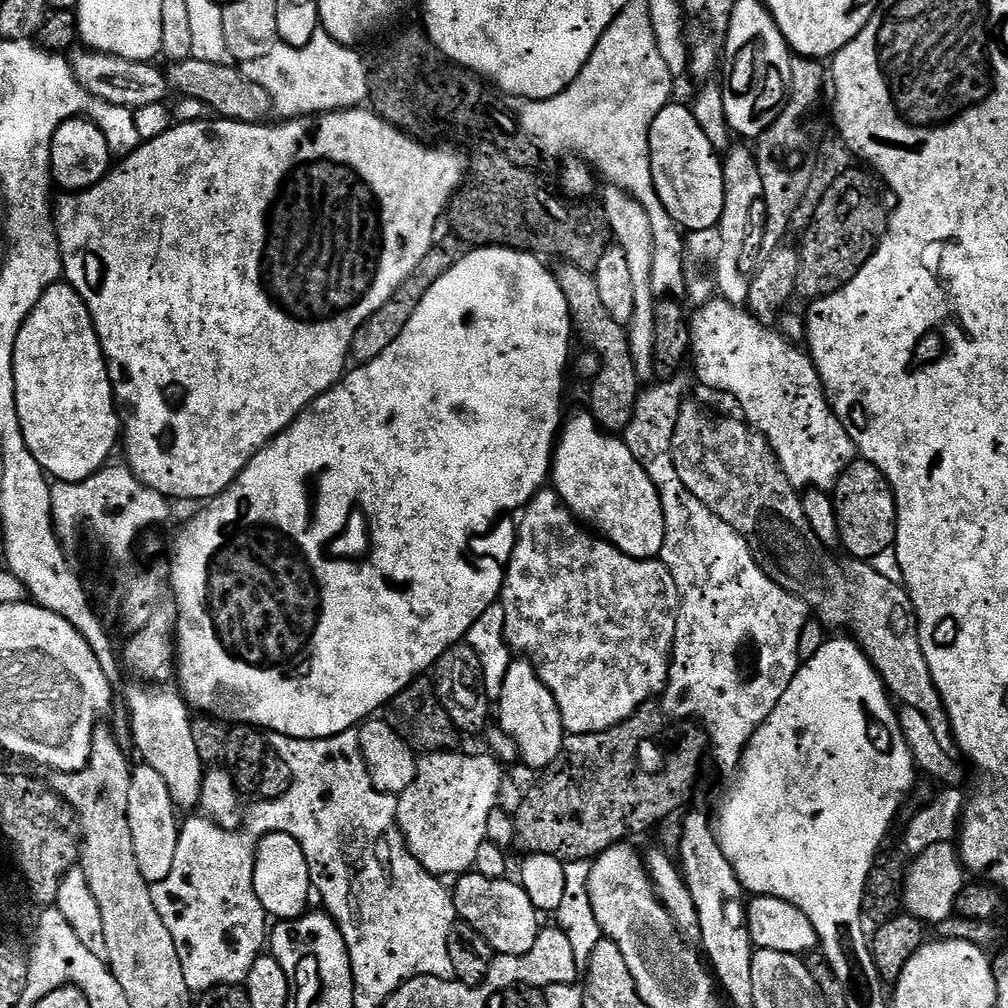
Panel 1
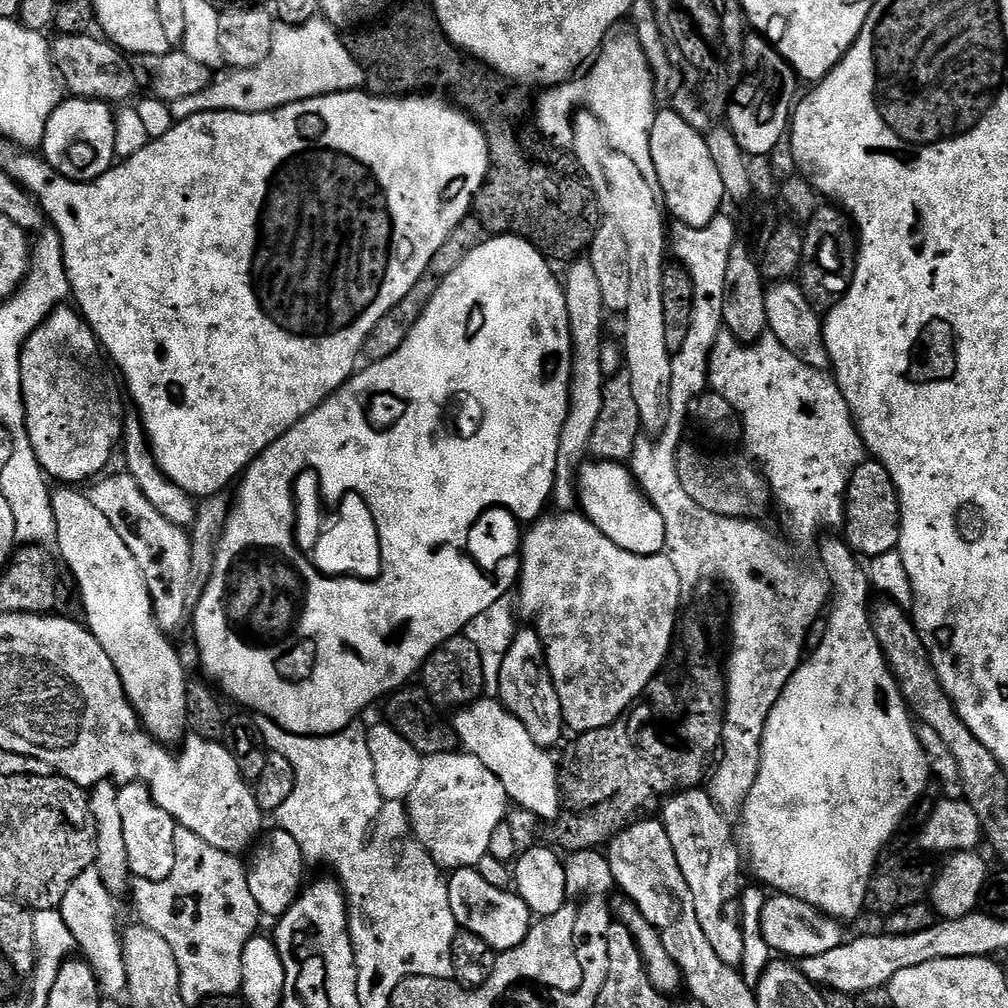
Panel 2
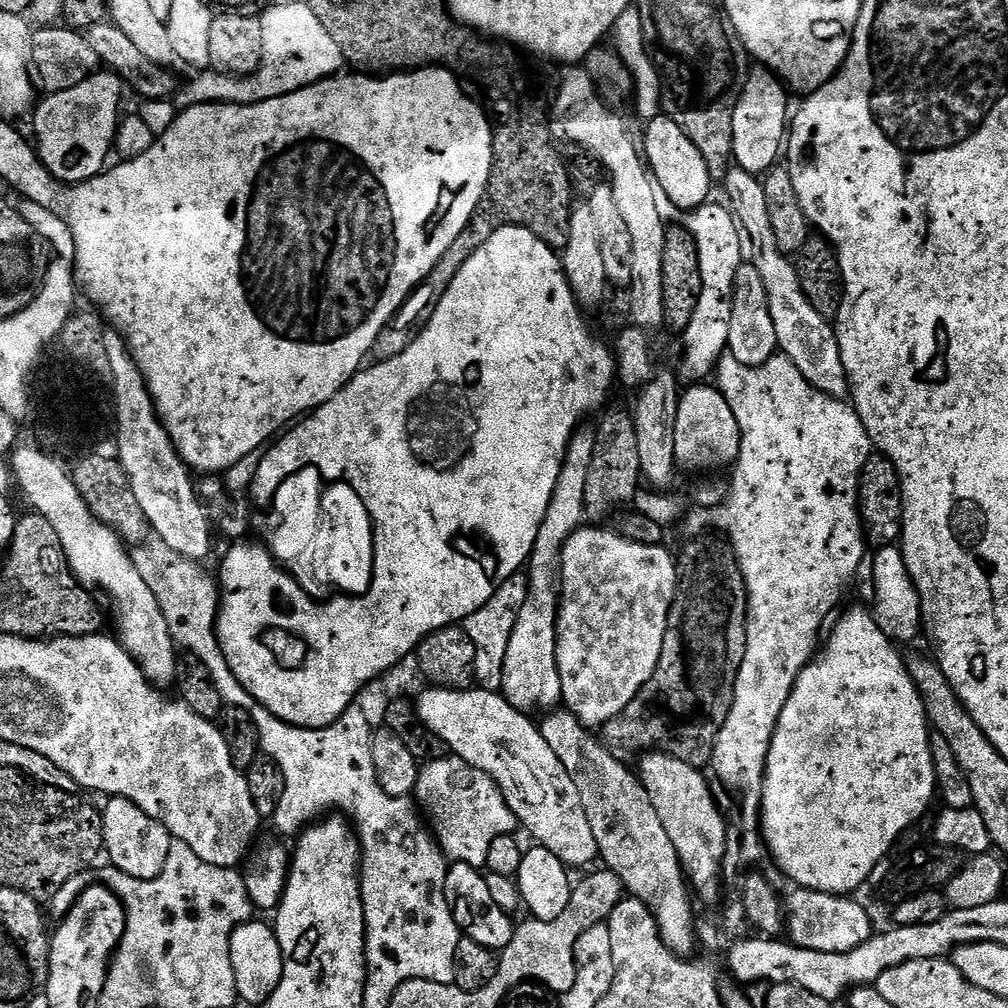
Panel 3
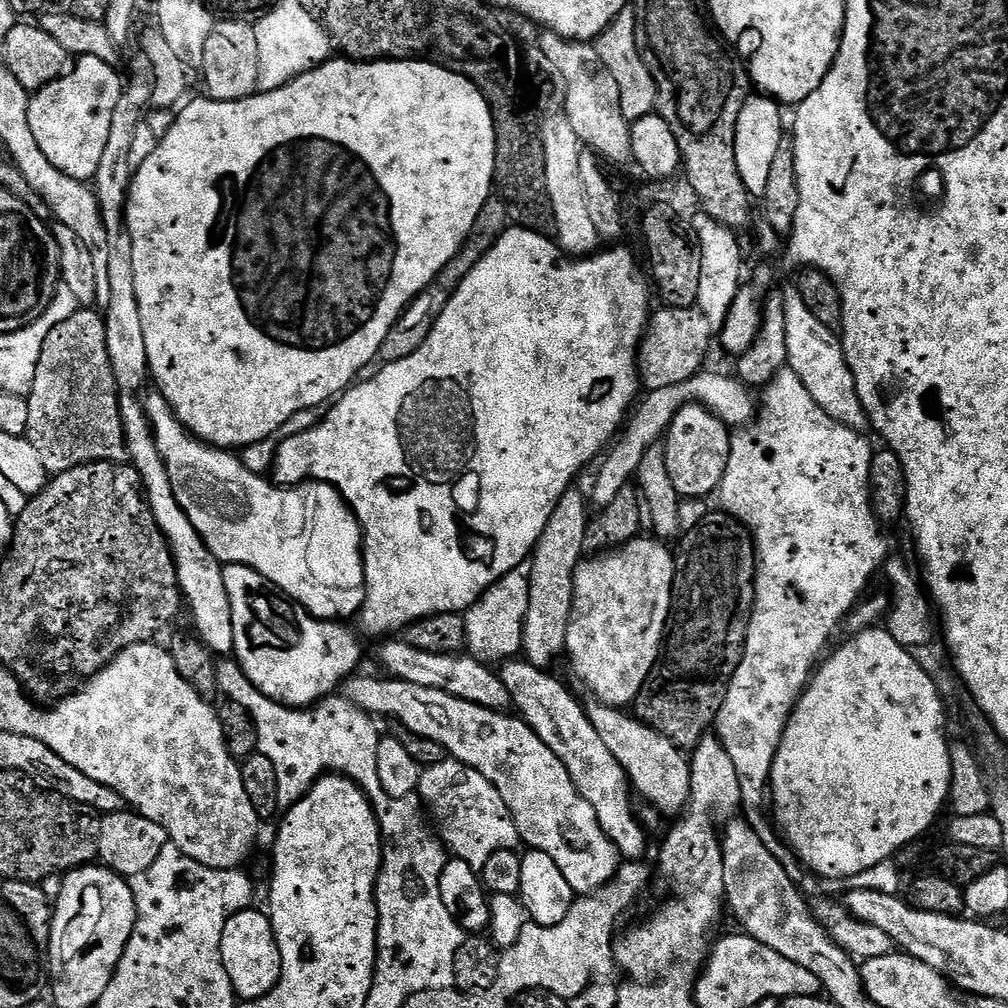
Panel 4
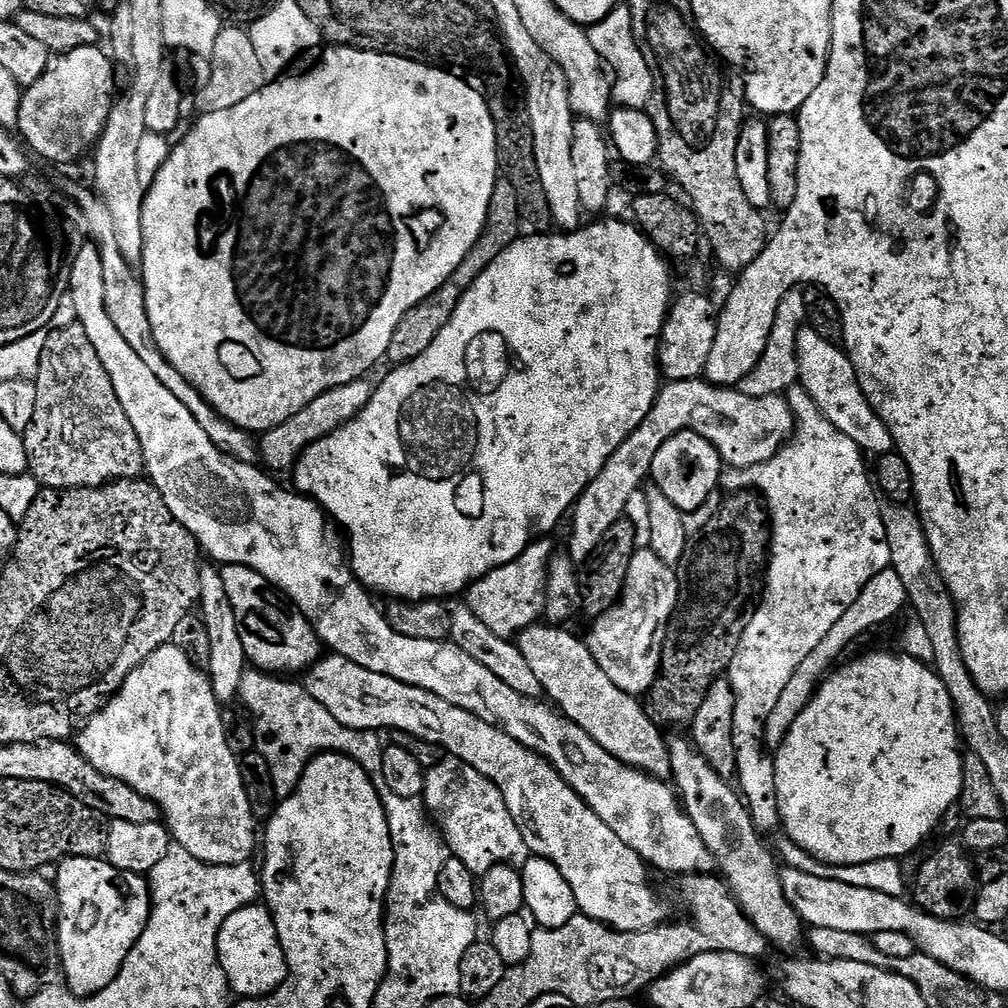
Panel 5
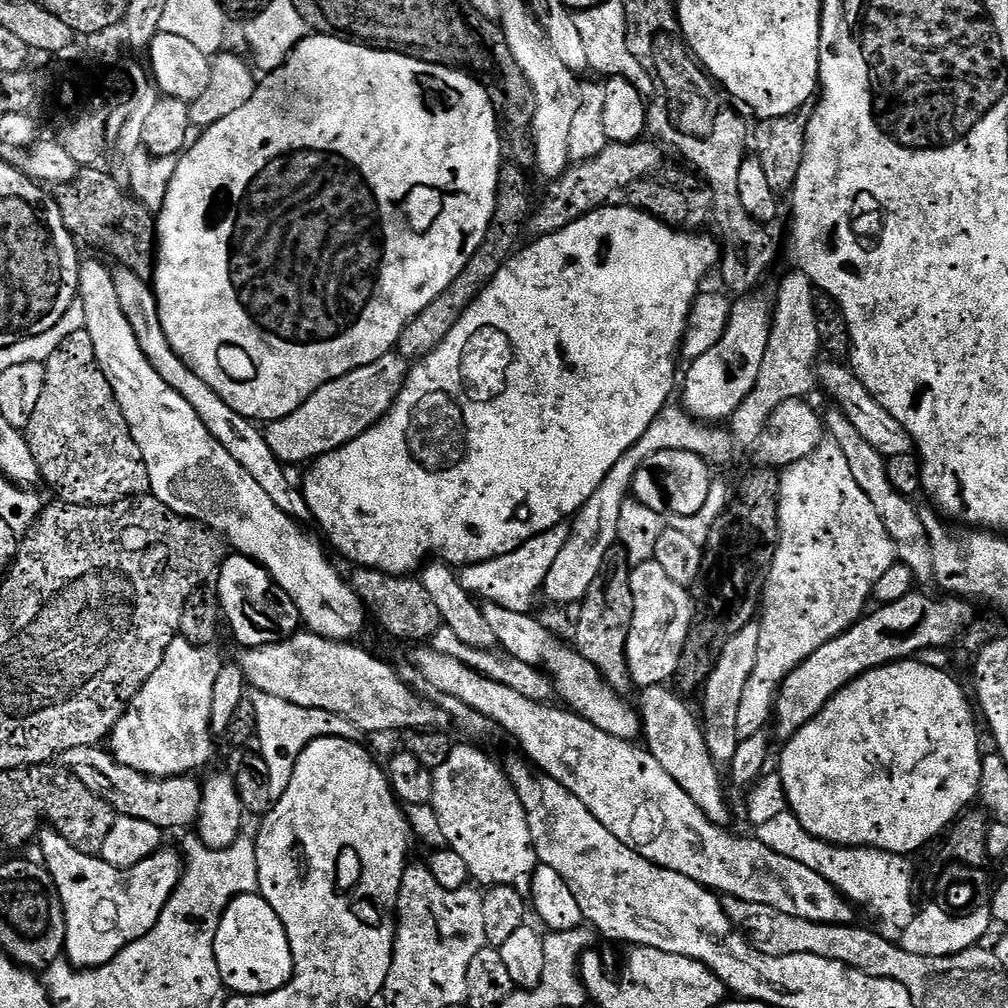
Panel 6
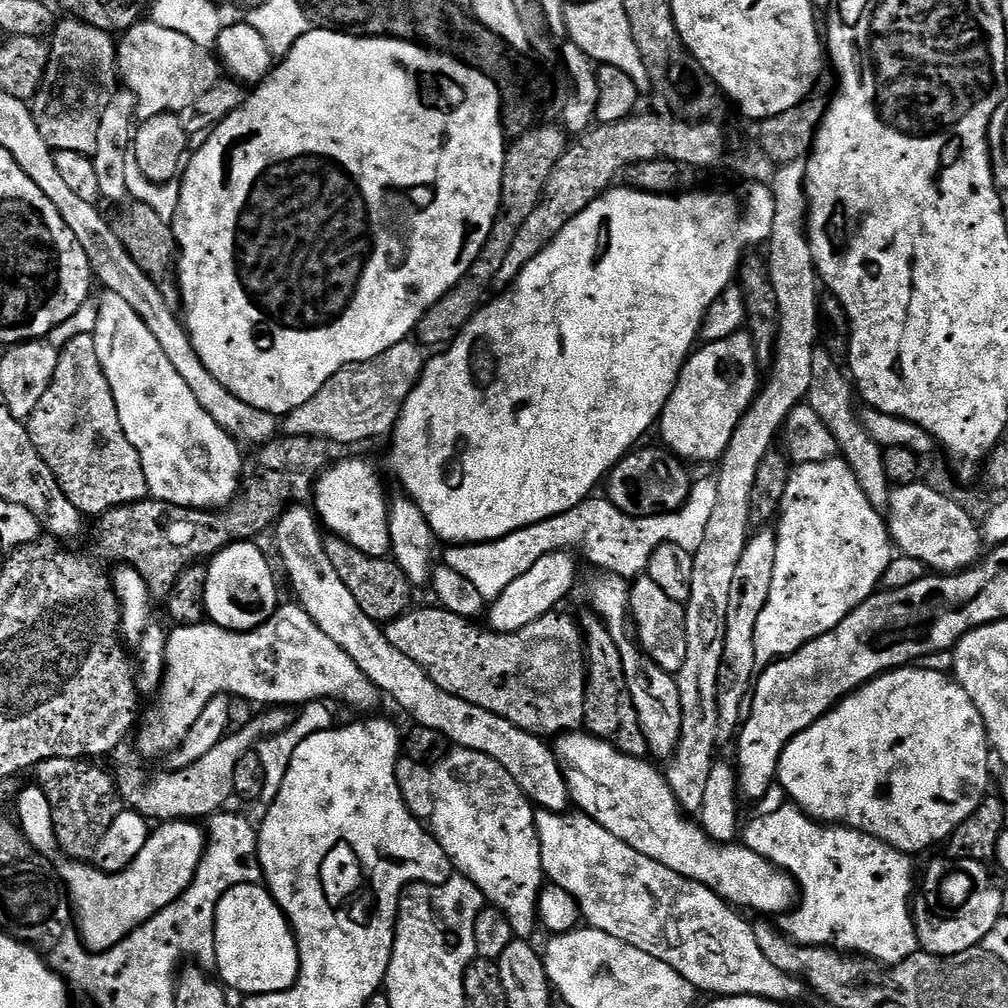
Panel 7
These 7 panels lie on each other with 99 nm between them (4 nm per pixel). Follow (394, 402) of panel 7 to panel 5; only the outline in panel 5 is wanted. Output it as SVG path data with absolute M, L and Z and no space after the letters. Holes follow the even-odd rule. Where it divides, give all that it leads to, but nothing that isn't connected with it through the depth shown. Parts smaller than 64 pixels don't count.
M361 378L338 386L334 390L326 390L322 394L318 394L318 398L314 398L314 402L310 402L310 406L298 410L298 414L294 414L294 418L286 418L286 422L282 422L282 426L274 426L269 432L263 433L258 440L258 456L263 467L272 474L284 472L287 468L288 471L295 469L296 459L310 445L326 438L334 430L344 427L346 422L350 422L362 411L366 402L370 402L374 391L373 381L370 381L371 379Z

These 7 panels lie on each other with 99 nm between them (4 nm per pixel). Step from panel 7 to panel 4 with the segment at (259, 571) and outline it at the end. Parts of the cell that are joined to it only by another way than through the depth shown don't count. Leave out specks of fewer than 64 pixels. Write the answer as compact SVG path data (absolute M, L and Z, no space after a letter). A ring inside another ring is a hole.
M229 564L224 568L224 581L230 598L230 614L234 618L234 659L244 676L250 678L250 682L266 698L304 710L333 695L359 669L356 667L360 664L360 644L347 623L318 620L315 616L304 614L301 615L300 628L296 628L297 605L285 599L275 586L268 583L267 578L253 568Z

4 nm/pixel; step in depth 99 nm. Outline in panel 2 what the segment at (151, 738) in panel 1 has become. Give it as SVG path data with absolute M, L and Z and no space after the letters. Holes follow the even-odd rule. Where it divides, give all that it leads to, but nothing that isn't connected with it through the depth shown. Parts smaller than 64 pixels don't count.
M60 486L51 493L54 522L56 523L55 547L60 548L60 556L66 567L72 571L76 584L80 587L80 600L84 603L84 612L88 615L86 627L92 637L106 650L106 658L114 662L114 670L118 670L118 678L124 687L126 698L132 704L140 723L149 734L165 746L183 741L188 728L186 714L186 690L188 689L189 673L184 673L184 664L176 653L174 645L168 641L169 633L160 628L152 612L150 592L142 570L130 554L129 547L122 542L110 521L90 502L83 491L72 486Z

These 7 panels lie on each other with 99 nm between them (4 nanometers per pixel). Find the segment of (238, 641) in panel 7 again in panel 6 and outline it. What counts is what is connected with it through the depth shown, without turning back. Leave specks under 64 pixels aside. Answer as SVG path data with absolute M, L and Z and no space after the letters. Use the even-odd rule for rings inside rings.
M300 630L277 644L247 649L246 680L256 692L274 694L283 700L292 700L294 706L326 710L346 718L346 722L364 734L432 730L445 723L444 711L433 701L431 704L428 700L419 700L397 672L356 646ZM177 635L164 651L162 666L150 674L148 681L141 686L128 709L120 715L120 720L112 727L110 751L122 766L138 770L147 776L186 776L195 773L195 768L204 768L212 760L212 739L214 733L210 722L210 698L214 690L214 678L222 660L215 656L212 648L195 648L186 638Z

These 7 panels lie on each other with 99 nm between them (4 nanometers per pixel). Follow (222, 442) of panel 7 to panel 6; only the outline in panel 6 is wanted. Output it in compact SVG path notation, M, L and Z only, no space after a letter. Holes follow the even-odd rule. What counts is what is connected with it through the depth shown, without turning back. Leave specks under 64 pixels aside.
M85 259L80 266L80 291L78 298L82 302L82 310L86 310L86 322L84 331L90 334L90 342L94 342L94 354L100 363L100 369L106 374L110 386L114 390L114 398L122 410L122 414L128 423L130 434L134 442L138 442L138 450L142 450L142 458L146 462L146 470L150 474L150 492L157 496L170 510L174 510L179 516L185 516L188 520L194 520L211 528L217 536L223 538L241 556L247 556L255 564L260 564L272 576L272 581L276 583L284 592L285 597L296 607L299 619L307 631L316 636L321 636L327 640L339 640L341 642L352 642L357 638L360 627L366 620L366 609L361 600L356 596L351 583L347 579L340 577L340 572L328 561L328 556L324 553L325 545L319 544L316 540L304 536L304 532L299 523L287 516L226 454L226 450L202 426L202 418L194 414L190 402L178 394L166 382L162 382L162 377L158 375L158 370L150 366L146 354L138 346L138 338L134 338L134 330L130 330L130 322L126 322L126 314L122 314L122 305L118 303L118 294L114 290L113 269L107 268L98 260Z

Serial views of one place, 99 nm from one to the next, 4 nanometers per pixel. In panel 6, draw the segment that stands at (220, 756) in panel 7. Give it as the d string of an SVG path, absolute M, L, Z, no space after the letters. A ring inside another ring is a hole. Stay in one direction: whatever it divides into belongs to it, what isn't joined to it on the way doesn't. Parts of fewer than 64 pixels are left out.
M95 744L74 746L74 750L61 752L58 760L82 782L82 786L86 786L86 790L104 799L117 816L142 818L142 822L151 822L161 830L188 828L191 824L193 827L199 821L204 790L201 781L195 780L195 775L147 776L138 770L130 770L130 766L122 766L111 751Z

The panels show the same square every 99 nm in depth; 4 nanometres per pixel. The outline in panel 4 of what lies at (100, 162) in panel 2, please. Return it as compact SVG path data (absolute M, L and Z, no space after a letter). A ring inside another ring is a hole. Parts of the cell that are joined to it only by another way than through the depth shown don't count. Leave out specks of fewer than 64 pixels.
M81 56L63 76L31 93L28 101L30 130L34 130L42 154L62 174L70 174L75 180L92 182L98 174L98 162L102 162L106 141L110 139L110 122L114 122L114 110L126 85L116 70L102 58Z

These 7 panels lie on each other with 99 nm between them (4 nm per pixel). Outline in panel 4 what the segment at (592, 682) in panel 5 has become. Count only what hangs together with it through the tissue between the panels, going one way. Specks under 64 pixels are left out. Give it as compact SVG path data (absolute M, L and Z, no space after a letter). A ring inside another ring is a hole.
M599 702L593 705L593 708L587 709L588 718L598 732L598 738L606 742L606 750L610 750L618 766L622 766L635 795L639 799L641 796L649 800L662 815L679 817L689 807L692 798L692 765L689 757L665 736L641 724L635 715L628 713L627 716L627 711Z

